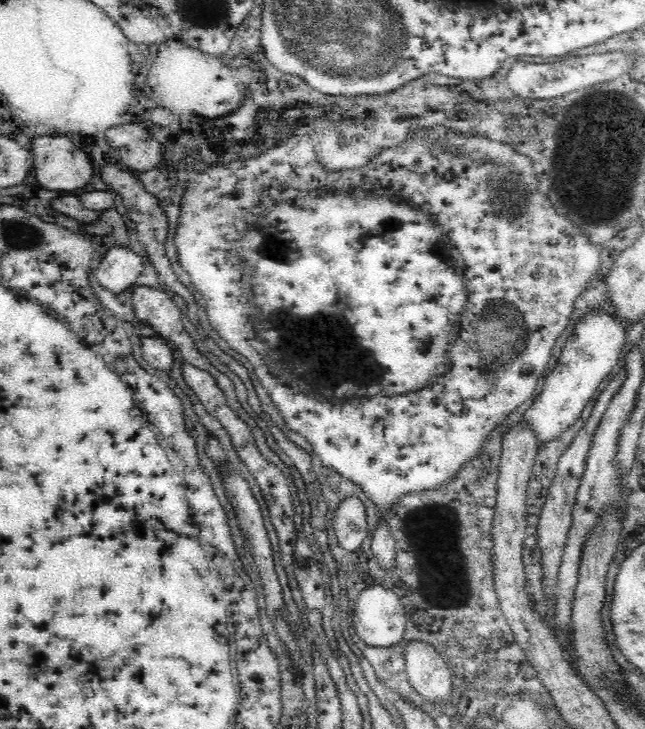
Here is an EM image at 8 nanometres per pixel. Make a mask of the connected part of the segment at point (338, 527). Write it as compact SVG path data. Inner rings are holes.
M344 497L339 502L333 518L333 531L344 550L360 548L369 531L364 503L358 497Z

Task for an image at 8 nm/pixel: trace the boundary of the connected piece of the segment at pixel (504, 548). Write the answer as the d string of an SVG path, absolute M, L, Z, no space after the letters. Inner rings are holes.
M526 421L510 427L501 438L500 472L497 482L496 514L492 526L494 554L496 556L522 556L524 528L526 528L527 487L532 475L534 459L538 454L536 433L526 425Z

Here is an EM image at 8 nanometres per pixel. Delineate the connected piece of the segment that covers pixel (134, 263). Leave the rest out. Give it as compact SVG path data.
M125 246L108 248L95 271L98 284L116 296L122 294L142 274L144 261L139 254Z

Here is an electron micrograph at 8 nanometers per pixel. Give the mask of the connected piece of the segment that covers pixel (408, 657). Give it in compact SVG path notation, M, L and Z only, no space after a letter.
M412 640L404 648L405 672L412 688L430 704L450 698L452 676L438 652L423 640Z

